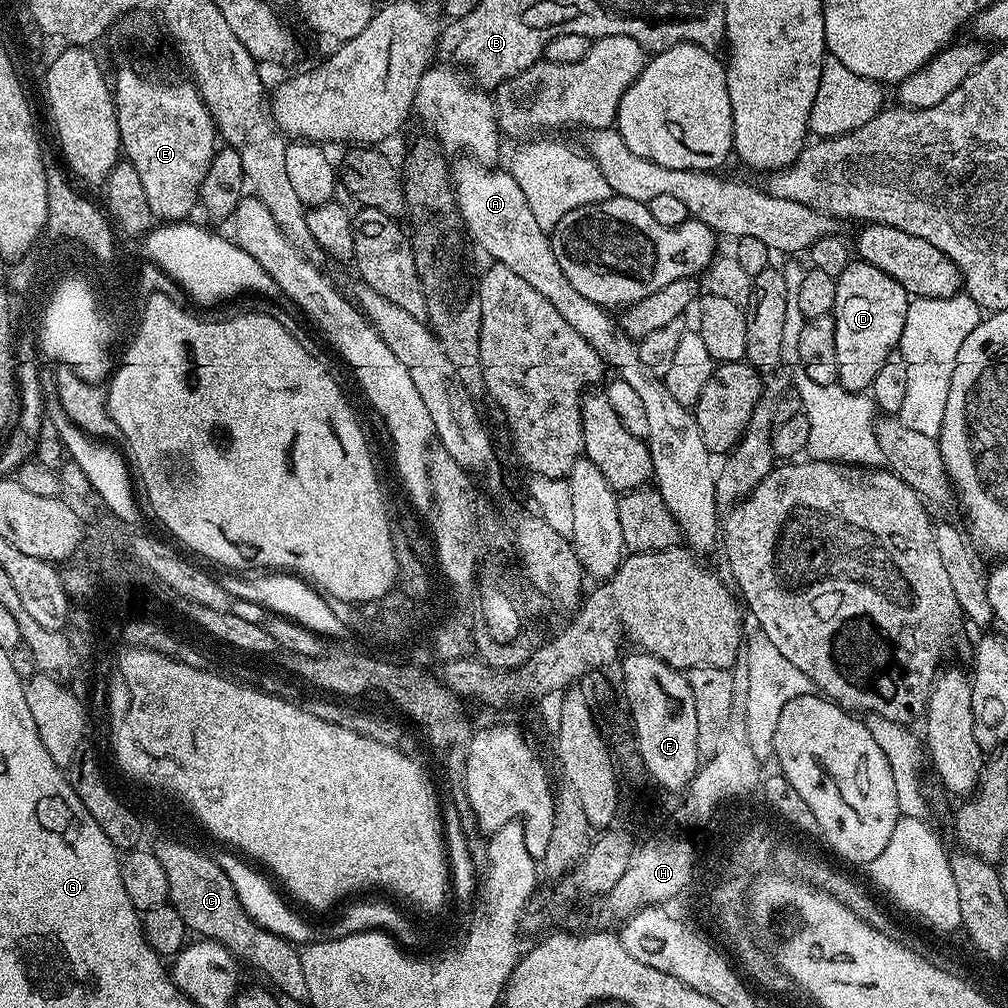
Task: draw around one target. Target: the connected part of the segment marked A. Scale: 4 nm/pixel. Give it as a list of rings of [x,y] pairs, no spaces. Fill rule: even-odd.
[[[468,162],[468,165],[460,173],[455,173],[456,204],[464,219],[467,235],[471,239],[473,236],[476,239],[477,246],[486,255],[492,256],[488,258],[502,266],[510,266],[510,270],[514,270],[514,274],[518,274],[518,278],[530,282],[530,286],[534,286],[534,290],[538,290],[538,294],[542,294],[544,298],[550,301],[554,308],[558,310],[558,314],[562,314],[562,318],[566,318],[566,322],[570,322],[570,326],[574,326],[574,330],[578,330],[578,334],[582,334],[582,338],[586,338],[586,342],[590,342],[592,349],[604,359],[605,365],[611,371],[613,368],[619,379],[625,380],[630,386],[634,386],[634,390],[638,392],[638,398],[642,401],[642,406],[645,407],[646,418],[649,419],[650,423],[650,434],[646,438],[646,443],[654,486],[662,500],[666,502],[671,516],[680,525],[683,541],[696,552],[702,552],[702,550],[712,547],[715,540],[717,543],[720,534],[720,517],[718,518],[720,503],[716,496],[716,472],[714,464],[712,468],[710,462],[712,456],[706,450],[693,411],[687,405],[675,401],[674,396],[670,394],[670,390],[666,388],[663,379],[651,373],[647,365],[644,365],[642,358],[638,355],[637,341],[627,336],[615,319],[611,320],[608,317],[611,316],[609,309],[582,298],[582,294],[578,294],[578,290],[574,290],[574,286],[570,286],[570,278],[566,278],[566,274],[562,274],[562,270],[554,258],[549,233],[538,226],[537,219],[534,218],[530,206],[527,205],[526,197],[522,194],[518,182],[515,181],[508,170],[492,171],[496,170],[475,162]]]

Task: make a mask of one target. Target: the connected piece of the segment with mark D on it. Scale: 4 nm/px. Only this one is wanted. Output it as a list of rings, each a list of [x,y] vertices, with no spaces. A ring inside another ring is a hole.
[[[853,259],[851,264],[836,277],[836,333],[834,334],[834,351],[838,353],[838,383],[851,392],[863,393],[871,389],[874,378],[878,378],[878,370],[882,370],[882,362],[892,352],[897,351],[902,338],[902,326],[906,326],[906,310],[910,303],[910,295],[890,274],[884,273],[874,265],[862,259]]]

